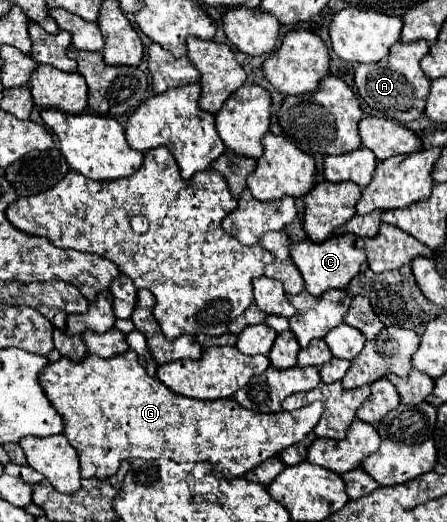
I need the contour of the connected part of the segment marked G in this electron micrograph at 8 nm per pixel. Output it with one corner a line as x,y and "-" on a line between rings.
126,350
124,354
112,358
98,358
88,354
84,360
74,362
70,358
60,358
58,362
48,364
40,374
38,382
54,404
54,408
64,418
64,436
76,448
80,456
80,474
82,478
110,478
116,474
122,460
158,460
168,458
174,462
208,462
214,474
222,476
242,476
248,470
256,468
264,460
276,456
284,448
300,442
312,428
318,424
322,414
322,402
312,402
310,406
298,408
294,412
274,412
262,414
252,412
232,398
228,400
190,400
186,396
170,392
160,380
146,374
146,370
138,364
138,356
134,350

